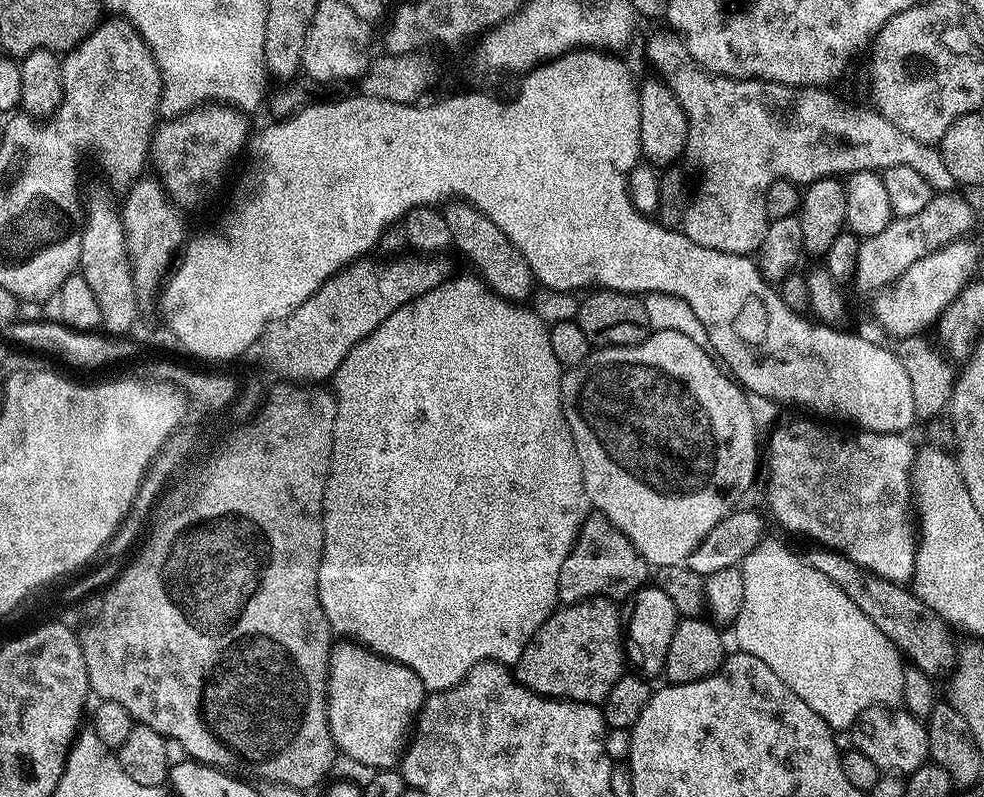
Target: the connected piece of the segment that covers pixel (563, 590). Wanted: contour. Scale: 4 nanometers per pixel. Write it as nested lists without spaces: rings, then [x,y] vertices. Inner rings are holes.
[[[589,511],[558,574],[559,603],[576,604],[580,600],[591,600],[594,596],[631,597],[649,583],[648,571],[648,561],[635,548],[630,537],[610,523],[601,512]]]

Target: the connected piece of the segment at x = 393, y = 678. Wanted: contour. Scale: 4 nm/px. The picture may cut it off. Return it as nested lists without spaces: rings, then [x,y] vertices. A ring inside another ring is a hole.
[[[359,642],[340,643],[337,643],[335,647],[333,647],[330,658],[328,659],[328,690],[326,693],[326,699],[328,702],[328,728],[332,732],[333,745],[335,745],[343,755],[349,756],[357,762],[365,763],[366,766],[370,766],[375,770],[395,769],[402,759],[402,753],[406,747],[406,741],[410,736],[410,729],[413,727],[416,717],[420,715],[420,709],[424,707],[426,689],[422,682],[422,678],[418,678],[418,674],[414,670],[410,670],[404,664],[400,664],[396,660],[391,660],[389,656],[382,656],[380,653],[372,651],[371,648]]]

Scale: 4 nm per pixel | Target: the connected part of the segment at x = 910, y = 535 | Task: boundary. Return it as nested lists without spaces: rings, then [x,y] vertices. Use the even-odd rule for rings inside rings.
[[[796,420],[793,424],[786,424],[778,429],[772,436],[770,450],[768,452],[768,508],[772,511],[772,516],[784,528],[789,528],[792,532],[802,532],[825,548],[830,548],[834,552],[841,552],[843,556],[848,556],[856,564],[860,564],[868,572],[878,574],[887,580],[897,582],[911,581],[913,572],[916,571],[916,546],[917,537],[914,535],[914,524],[908,521],[910,516],[910,477],[912,474],[912,461],[916,458],[917,445],[912,445],[907,435],[898,432],[865,432],[863,430],[844,430],[839,432],[839,427],[829,426],[824,422],[812,420]]]

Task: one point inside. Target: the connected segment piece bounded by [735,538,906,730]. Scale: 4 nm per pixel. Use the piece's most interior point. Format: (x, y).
(800, 623)

